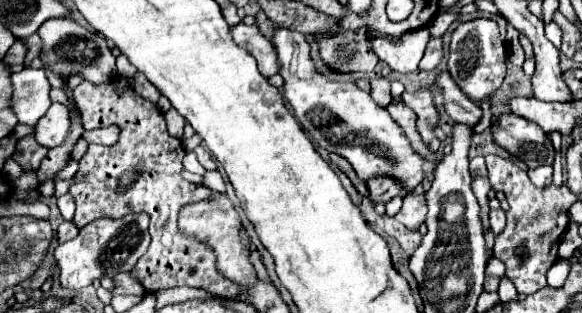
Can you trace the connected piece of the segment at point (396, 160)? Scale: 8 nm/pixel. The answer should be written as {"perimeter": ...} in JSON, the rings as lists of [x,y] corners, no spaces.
{"perimeter":[[[274,24],[272,44],[278,54],[280,76],[284,78],[282,98],[290,104],[302,130],[314,142],[328,152],[344,156],[364,182],[380,174],[396,176],[396,180],[402,180],[402,186],[408,190],[422,182],[424,158],[412,150],[404,130],[392,120],[386,108],[378,106],[368,92],[356,86],[346,88],[342,82],[328,80],[324,74],[318,74],[304,34]]]}

